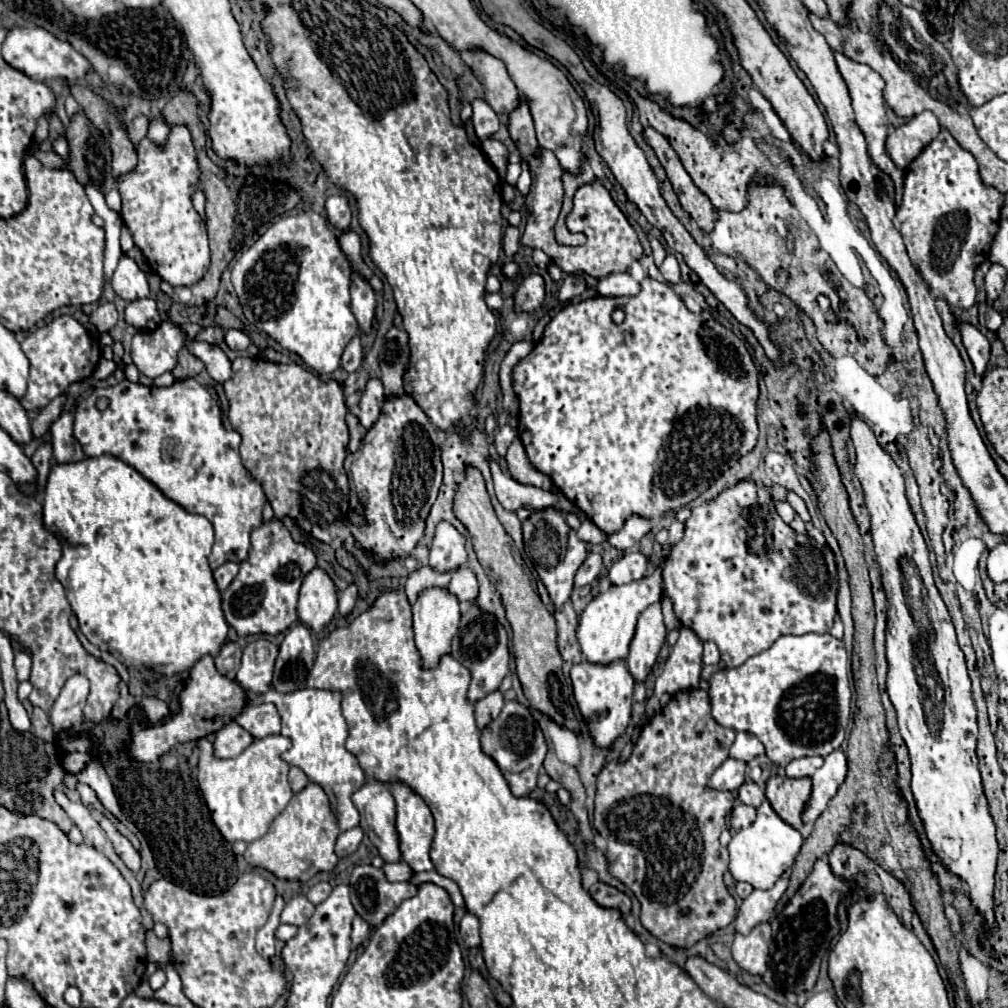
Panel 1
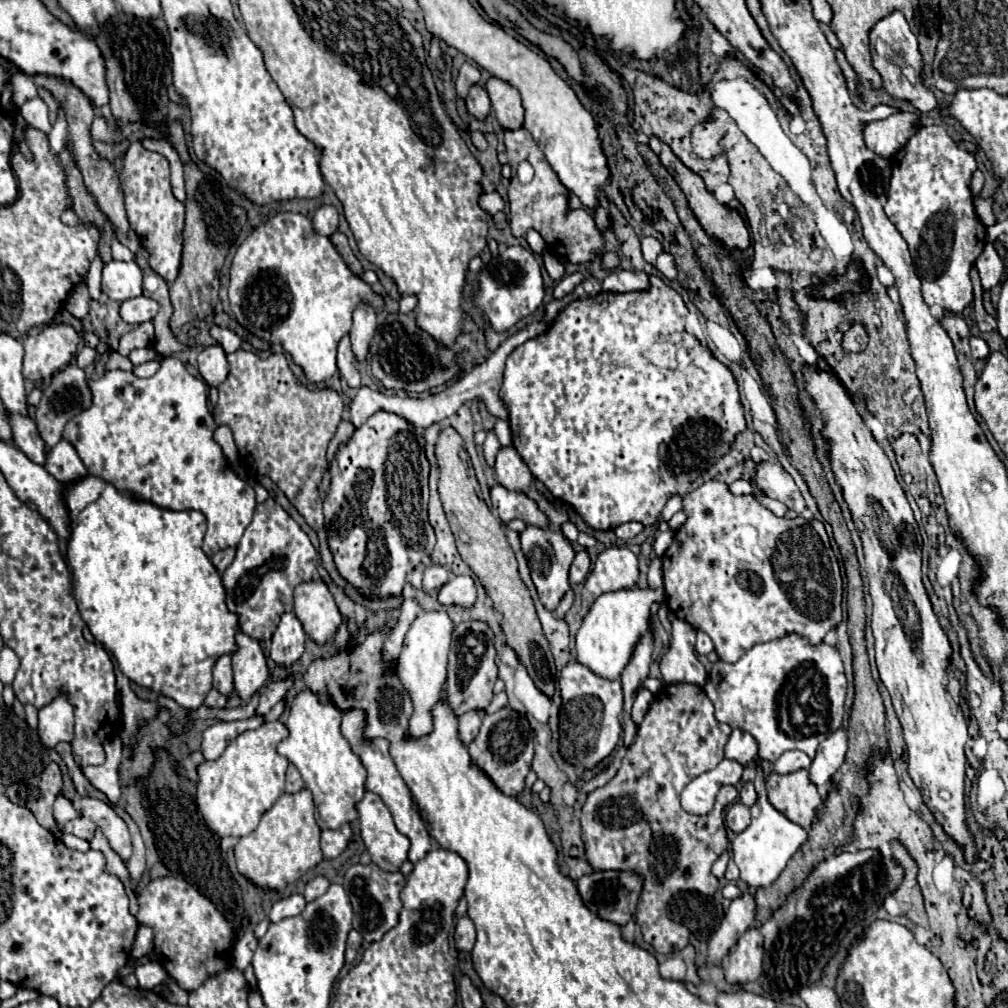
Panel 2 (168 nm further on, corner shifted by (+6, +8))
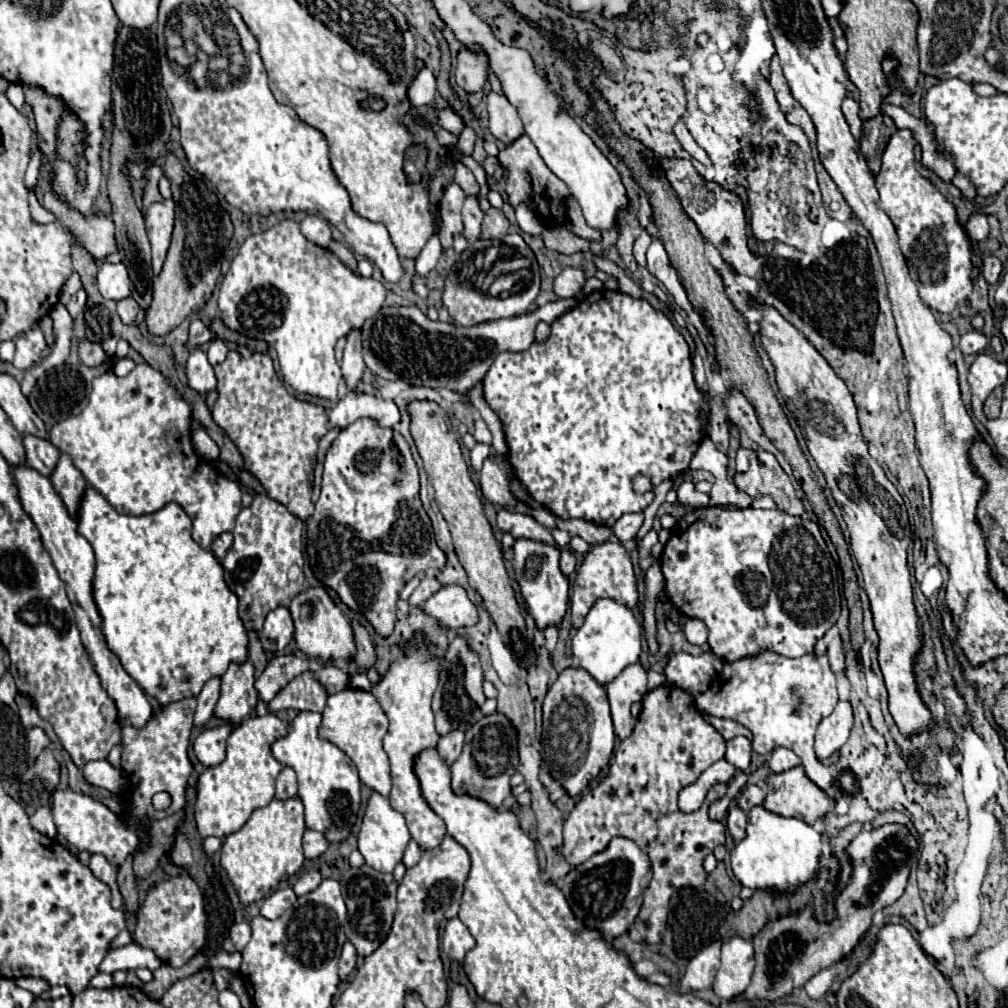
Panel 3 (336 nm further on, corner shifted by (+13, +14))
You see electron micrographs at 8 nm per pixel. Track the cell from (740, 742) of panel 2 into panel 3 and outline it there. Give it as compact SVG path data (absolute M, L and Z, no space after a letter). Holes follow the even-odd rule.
M743 735L739 737L733 737L731 741L727 741L727 753L725 753L725 759L735 767L735 769L749 769L751 765L751 741Z

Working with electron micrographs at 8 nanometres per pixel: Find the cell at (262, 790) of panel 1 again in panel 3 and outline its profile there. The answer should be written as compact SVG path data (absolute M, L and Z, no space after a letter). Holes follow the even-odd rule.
M267 713L263 717L249 717L227 739L227 757L215 767L207 767L197 783L195 821L197 831L205 839L209 835L227 837L239 831L251 813L259 807L269 805L275 795L275 779L283 765L273 757L271 743L287 733L287 723L277 715Z

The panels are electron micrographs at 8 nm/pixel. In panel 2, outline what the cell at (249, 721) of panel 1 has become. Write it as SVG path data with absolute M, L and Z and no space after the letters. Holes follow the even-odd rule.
M292 679L278 681L278 683L268 683L260 689L260 703L256 707L256 715L266 715L278 701L282 701L284 693L292 687Z

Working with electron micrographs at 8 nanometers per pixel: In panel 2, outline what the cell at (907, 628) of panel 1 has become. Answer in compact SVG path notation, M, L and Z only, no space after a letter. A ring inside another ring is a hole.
M814 367L802 369L806 375L806 389L820 407L826 417L826 425L822 435L830 441L830 461L832 471L836 475L838 485L842 485L844 499L852 511L854 525L860 533L866 557L866 571L870 581L870 597L874 601L872 611L872 631L876 639L876 667L884 687L892 697L894 711L904 731L904 741L908 747L908 773L914 785L920 789L926 807L932 811L942 829L962 847L964 859L974 863L978 859L976 841L966 823L966 807L964 807L964 779L966 779L966 755L964 743L968 741L968 721L960 707L960 681L952 667L952 643L944 633L938 615L932 609L926 587L922 583L922 537L918 525L914 521L910 503L896 479L896 473L886 457L884 449L872 437L870 429L858 415L852 399L846 395L838 377L830 371L818 373Z

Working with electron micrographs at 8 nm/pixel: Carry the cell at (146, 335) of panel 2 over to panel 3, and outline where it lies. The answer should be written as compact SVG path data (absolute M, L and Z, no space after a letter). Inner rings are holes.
M111 337L111 339L107 339L107 341L101 343L103 349L105 349L107 359L105 359L105 363L101 363L101 365L97 365L97 367L87 367L87 365L81 365L81 363L79 363L79 365L61 365L61 367L55 367L55 369L45 371L45 373L39 377L37 387L35 387L35 389L31 391L31 395L29 395L29 403L31 403L33 411L43 419L47 431L49 431L57 421L61 421L61 419L65 419L65 417L69 417L69 415L79 413L79 411L87 405L93 379L111 369L109 365L111 365L111 359L113 359L113 355L115 355L115 345L117 345L117 341L119 341L117 337Z

